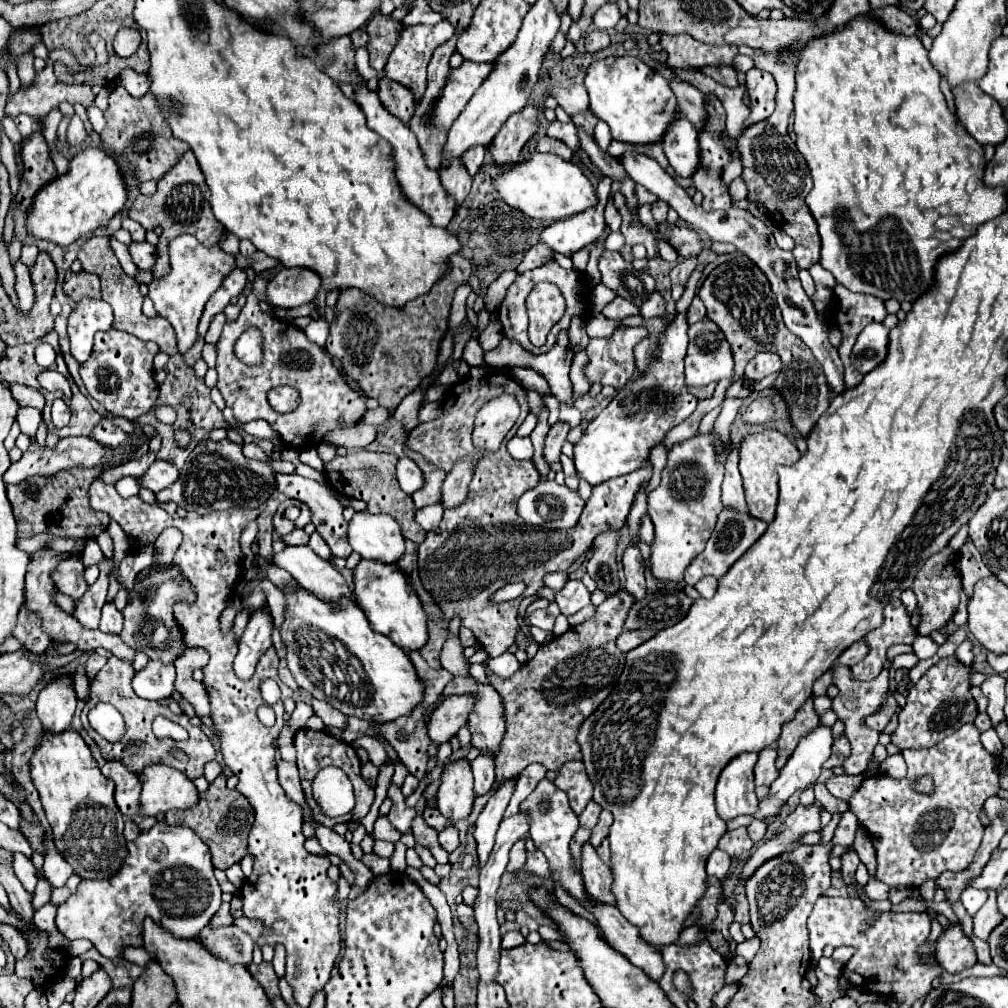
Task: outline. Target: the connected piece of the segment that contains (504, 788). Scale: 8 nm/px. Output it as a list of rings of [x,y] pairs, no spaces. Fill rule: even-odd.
[[[518,775],[504,781],[496,793],[490,797],[490,801],[486,803],[486,807],[482,809],[482,813],[476,819],[476,829],[474,829],[474,839],[478,843],[478,863],[480,867],[484,865],[484,861],[488,859],[492,845],[494,845],[494,835],[496,829],[504,817],[504,809],[508,807],[508,801],[512,797],[512,789],[516,789],[516,781]]]

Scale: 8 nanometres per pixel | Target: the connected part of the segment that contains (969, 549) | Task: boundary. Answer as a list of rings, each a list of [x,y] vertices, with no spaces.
[[[970,537],[966,539],[966,543],[960,549],[960,573],[962,573],[964,591],[966,591],[968,597],[972,595],[972,587],[974,587],[974,583],[978,579],[992,575],[990,569],[984,565],[980,551],[974,547],[974,543],[972,543]]]

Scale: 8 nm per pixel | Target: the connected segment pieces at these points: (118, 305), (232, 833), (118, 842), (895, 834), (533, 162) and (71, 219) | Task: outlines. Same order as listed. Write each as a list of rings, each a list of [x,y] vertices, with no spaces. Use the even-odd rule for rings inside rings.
[[[92,237],[90,241],[86,241],[78,251],[78,259],[80,259],[84,271],[96,273],[100,277],[100,281],[102,281],[102,299],[106,303],[110,303],[112,309],[114,309],[114,325],[112,327],[116,327],[120,331],[126,331],[126,333],[132,333],[132,335],[136,335],[136,337],[140,337],[144,341],[154,341],[160,347],[160,351],[164,351],[168,355],[178,353],[176,335],[174,335],[172,325],[168,325],[168,321],[164,321],[164,317],[146,317],[142,313],[140,287],[132,277],[128,277],[122,271],[118,257],[114,255],[114,249],[108,243],[108,237]]]
[[[218,775],[216,781],[210,783],[206,791],[198,793],[198,803],[192,809],[166,813],[168,825],[190,827],[210,847],[212,863],[222,871],[238,863],[244,855],[248,855],[248,833],[250,833],[252,821],[254,821],[254,813],[252,813],[252,807],[248,805],[248,799],[242,797],[240,791],[226,787],[226,775]]]
[[[76,731],[42,737],[30,759],[32,781],[40,793],[58,851],[80,879],[108,879],[120,871],[128,855],[124,815],[114,801],[114,781],[104,777],[90,747]]]
[[[968,723],[960,727],[954,735],[946,737],[944,741],[936,743],[928,749],[904,749],[902,751],[908,773],[904,779],[890,779],[884,775],[874,775],[862,781],[860,789],[848,799],[852,813],[858,817],[858,823],[874,837],[876,849],[876,879],[894,887],[894,885],[908,885],[920,887],[928,879],[936,879],[942,871],[962,871],[966,869],[984,835],[984,825],[980,823],[980,811],[988,797],[998,795],[1000,791],[1000,775],[996,771],[996,757],[988,753],[980,743],[978,729]],[[920,777],[930,777],[934,783],[932,793],[918,793],[912,783]]]
[[[534,153],[524,163],[498,175],[494,179],[494,183],[496,183],[496,191],[502,195],[502,199],[508,205],[512,205],[514,209],[522,211],[524,215],[540,219],[540,221],[568,219],[576,213],[596,207],[596,203],[598,203],[596,189],[590,183],[590,179],[584,175],[584,171],[580,171],[580,167],[576,163],[564,161],[550,153],[548,155]]]
[[[88,147],[74,155],[68,173],[54,177],[36,193],[26,213],[26,231],[36,239],[66,247],[94,229],[108,225],[108,221],[124,207],[124,203],[126,187],[116,161],[104,149]]]

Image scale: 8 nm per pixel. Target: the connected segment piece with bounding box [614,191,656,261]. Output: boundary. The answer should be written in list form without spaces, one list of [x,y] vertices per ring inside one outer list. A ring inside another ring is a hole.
[[[620,191],[614,195],[614,205],[616,205],[618,213],[622,215],[620,233],[626,237],[626,245],[624,245],[624,249],[620,253],[626,257],[626,261],[632,261],[632,255],[630,255],[632,245],[642,243],[646,247],[646,251],[648,251],[648,257],[654,259],[656,257],[656,237],[654,237],[654,233],[648,227],[644,227],[640,223],[638,207],[636,209],[628,209],[628,205],[624,205],[624,195]]]

